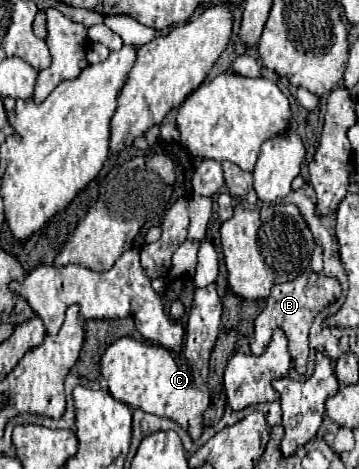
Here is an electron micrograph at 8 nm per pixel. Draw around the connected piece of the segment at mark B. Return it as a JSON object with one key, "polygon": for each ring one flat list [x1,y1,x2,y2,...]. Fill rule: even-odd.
{"polygon":[[301,274,293,282,279,284,279,286,275,284,267,298,265,310,255,320,255,342,251,342,251,352,255,356,261,356,271,342,271,334,277,328,281,328,289,340,289,352,291,352,297,374,305,374,307,356,309,356,309,344,307,344,309,328,311,328,315,316,319,312,323,312,329,304,333,304,339,294,341,294,339,282,335,278,327,278,327,276,319,276,319,274]]}

